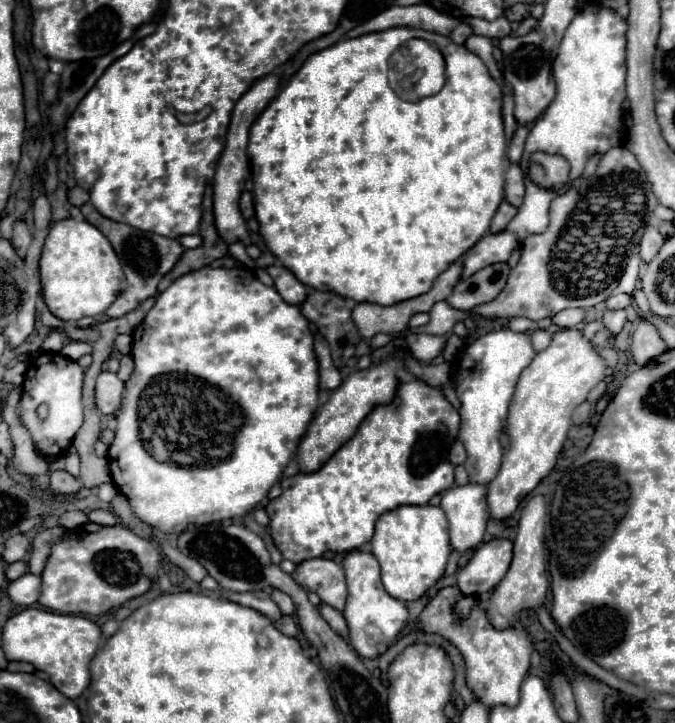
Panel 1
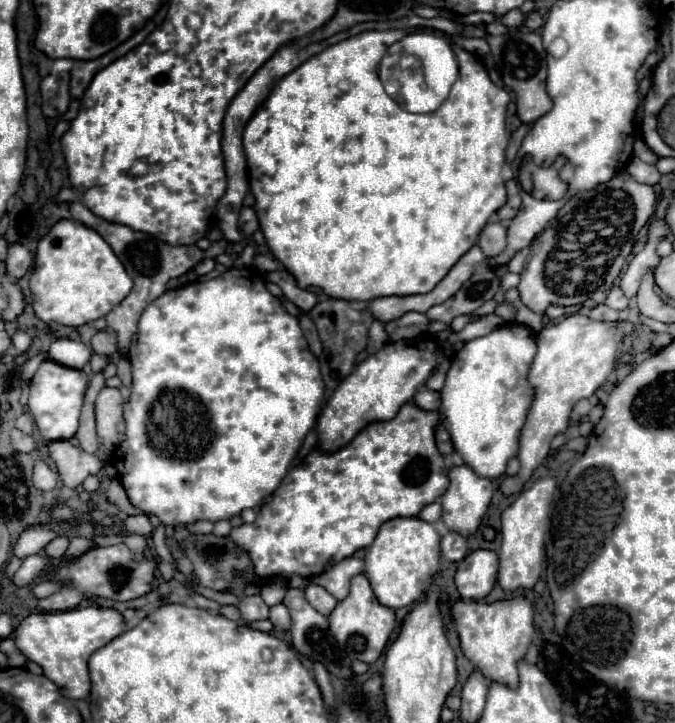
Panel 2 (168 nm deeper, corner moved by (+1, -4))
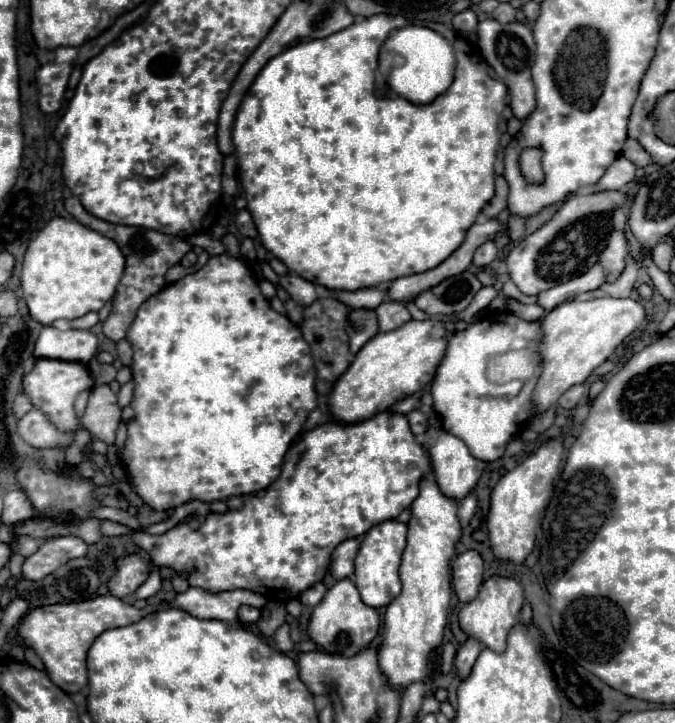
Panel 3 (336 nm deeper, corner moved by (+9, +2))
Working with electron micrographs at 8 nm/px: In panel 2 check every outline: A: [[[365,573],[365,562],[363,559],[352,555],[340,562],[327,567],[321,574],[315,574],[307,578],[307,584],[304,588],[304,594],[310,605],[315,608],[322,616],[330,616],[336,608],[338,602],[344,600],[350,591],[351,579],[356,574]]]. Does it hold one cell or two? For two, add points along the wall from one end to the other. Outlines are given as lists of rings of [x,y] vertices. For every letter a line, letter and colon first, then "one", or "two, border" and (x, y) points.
A: two, border (307, 582), (320, 585), (337, 602)

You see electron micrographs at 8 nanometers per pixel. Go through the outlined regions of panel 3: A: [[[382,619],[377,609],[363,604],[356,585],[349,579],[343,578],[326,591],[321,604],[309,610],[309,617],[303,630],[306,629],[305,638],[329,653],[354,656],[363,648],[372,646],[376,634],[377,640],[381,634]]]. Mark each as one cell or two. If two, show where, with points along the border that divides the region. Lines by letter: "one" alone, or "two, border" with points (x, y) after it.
A: one

